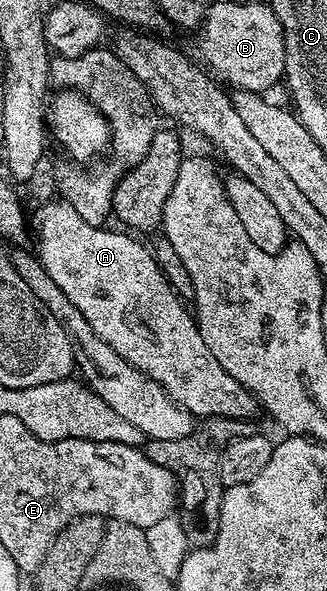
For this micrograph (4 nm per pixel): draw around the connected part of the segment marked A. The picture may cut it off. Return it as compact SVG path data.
M53 200L34 213L32 233L34 237L38 236L36 256L49 278L91 324L92 331L132 367L155 380L176 404L195 418L231 417L237 421L250 421L253 413L259 412L258 400L243 385L236 383L220 363L216 363L216 355L208 351L208 343L204 343L200 335L193 312L170 286L153 252L147 246L145 249L137 236L117 228L88 223L88 219L80 219L76 209L66 201Z

